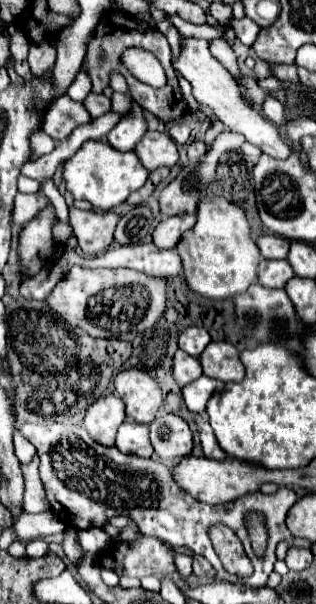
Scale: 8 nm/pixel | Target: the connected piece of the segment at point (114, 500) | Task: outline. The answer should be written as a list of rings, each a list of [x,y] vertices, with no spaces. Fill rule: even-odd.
[[[23,424],[19,428],[21,434],[35,446],[40,458],[39,474],[43,484],[49,484],[49,504],[53,512],[63,520],[71,522],[77,530],[89,530],[89,528],[101,528],[105,526],[113,516],[125,514],[131,516],[133,522],[139,526],[141,534],[151,534],[155,538],[161,538],[171,547],[186,546],[195,554],[202,555],[217,570],[217,576],[229,582],[239,582],[251,588],[261,588],[267,584],[267,576],[273,572],[275,564],[275,546],[281,540],[291,538],[291,532],[285,526],[285,518],[289,508],[295,504],[295,492],[291,488],[279,488],[275,494],[245,494],[245,498],[237,498],[237,502],[227,502],[219,506],[209,506],[205,502],[195,500],[189,492],[179,488],[179,484],[173,480],[173,472],[169,466],[157,462],[157,460],[145,460],[137,456],[121,454],[115,446],[105,448],[99,442],[95,442],[85,428],[79,426],[65,426],[65,424]],[[249,510],[261,510],[267,518],[267,530],[269,530],[269,548],[265,560],[259,560],[249,544],[249,532],[243,526],[243,514]],[[223,522],[227,526],[233,526],[233,532],[241,538],[245,554],[249,556],[253,564],[253,574],[249,578],[237,578],[223,570],[217,554],[211,548],[211,542],[207,540],[209,526]]]

